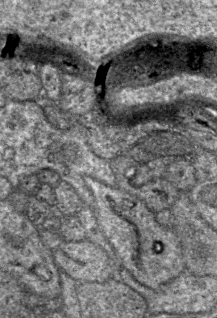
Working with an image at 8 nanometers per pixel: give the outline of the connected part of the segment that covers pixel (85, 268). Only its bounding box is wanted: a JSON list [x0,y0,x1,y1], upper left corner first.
[52,239,113,282]

